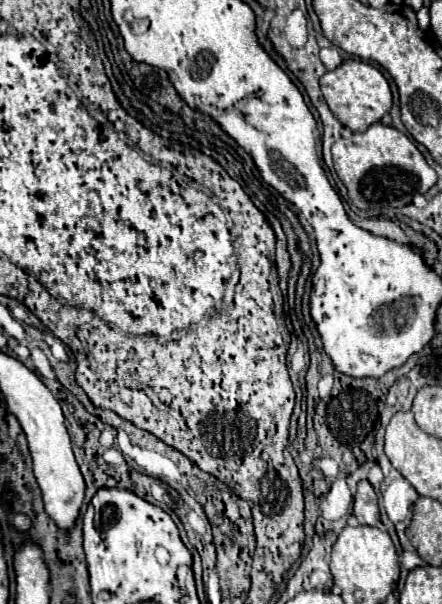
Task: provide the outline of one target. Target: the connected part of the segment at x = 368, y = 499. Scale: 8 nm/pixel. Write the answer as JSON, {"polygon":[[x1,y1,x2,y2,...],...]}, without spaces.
{"polygon":[[368,480,358,482,358,490,354,496,354,516,360,524,376,526,380,520,380,508,378,508,378,496]]}

